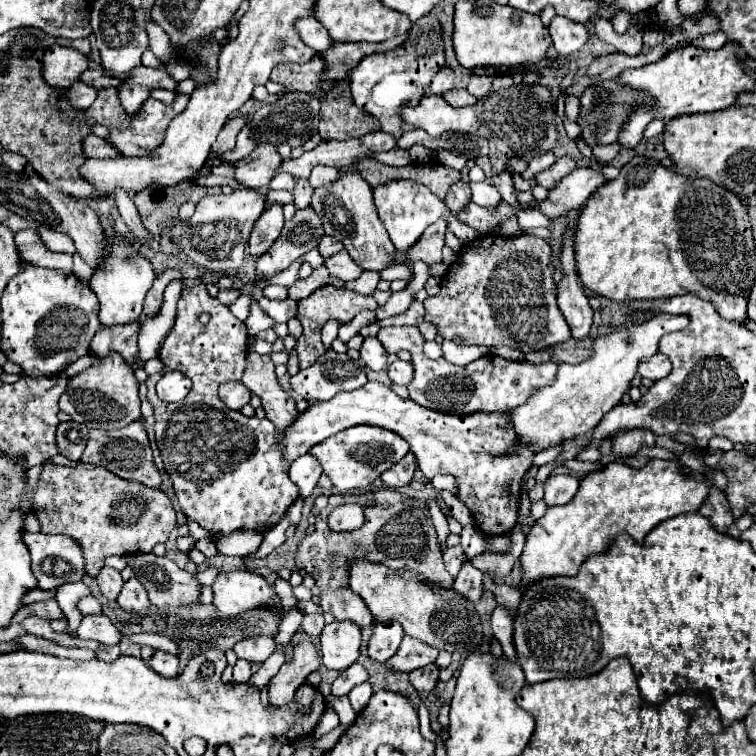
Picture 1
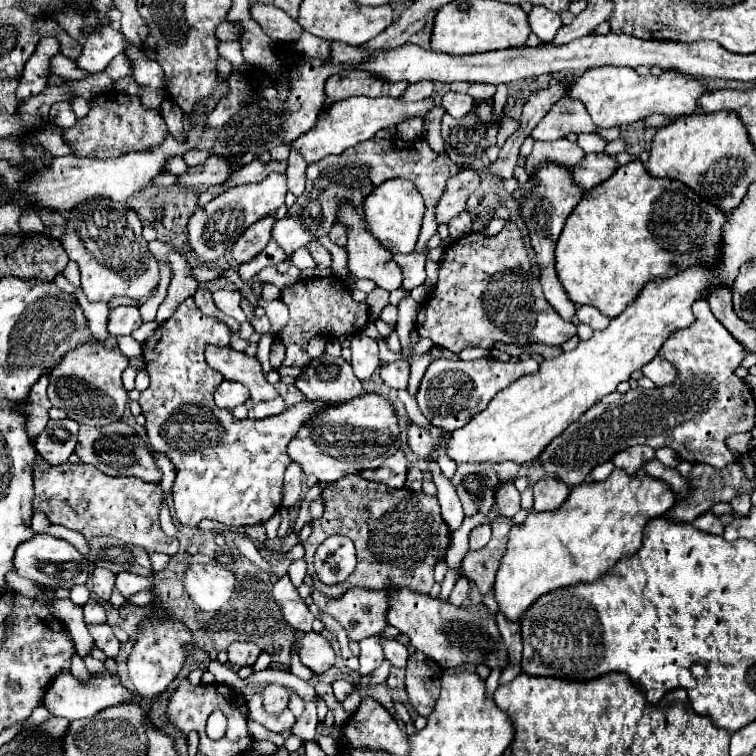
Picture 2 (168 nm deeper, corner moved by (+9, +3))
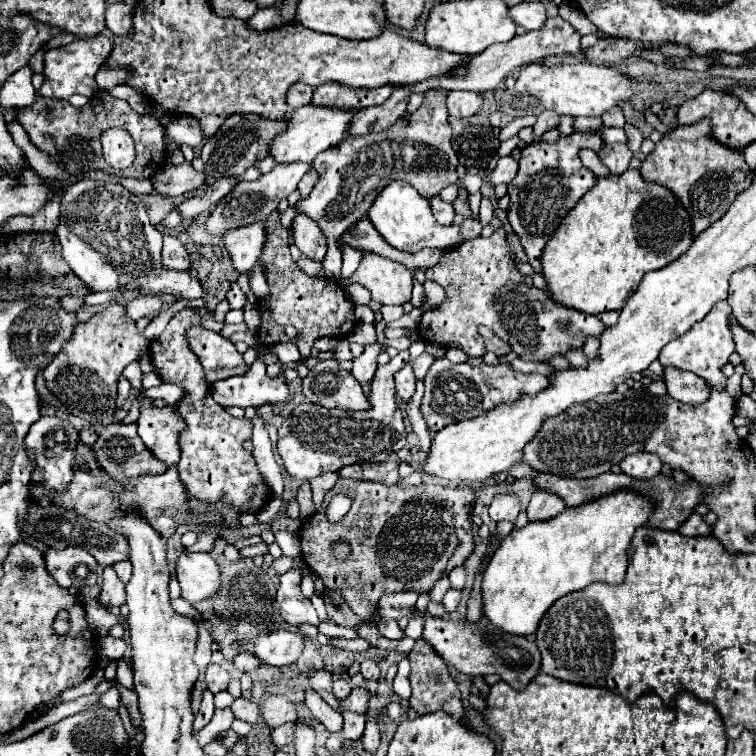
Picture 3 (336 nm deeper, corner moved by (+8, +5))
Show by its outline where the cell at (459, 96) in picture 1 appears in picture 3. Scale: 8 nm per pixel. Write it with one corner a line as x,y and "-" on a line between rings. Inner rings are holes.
450,91
448,93
448,113
452,117
472,117
480,111
484,99
474,91

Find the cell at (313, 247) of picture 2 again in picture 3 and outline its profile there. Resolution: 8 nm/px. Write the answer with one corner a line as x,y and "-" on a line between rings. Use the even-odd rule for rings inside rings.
296,215
290,225
290,233
294,237
294,245
302,251
302,255
306,255
308,259
314,259
314,261
324,259
328,239
324,237
324,233
316,225
316,221
312,221
306,215

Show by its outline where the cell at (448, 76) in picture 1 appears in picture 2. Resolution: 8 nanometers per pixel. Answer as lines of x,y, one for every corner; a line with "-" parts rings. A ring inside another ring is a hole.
419,81
415,85
409,85
405,95
401,99
407,99
407,101
419,101
419,99
425,99
433,95
433,83
431,81

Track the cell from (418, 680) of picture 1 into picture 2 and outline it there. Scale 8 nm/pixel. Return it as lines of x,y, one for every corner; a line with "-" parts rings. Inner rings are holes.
383,641
383,649
385,649
385,657
393,663
393,667
407,667
407,659
409,659
409,653
407,649
397,643
397,641

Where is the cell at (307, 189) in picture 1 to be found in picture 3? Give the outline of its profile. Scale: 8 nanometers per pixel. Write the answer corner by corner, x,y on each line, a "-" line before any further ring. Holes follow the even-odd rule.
312,169
310,173
306,173
306,175
302,177
302,181
300,181
300,185
298,185
300,195
302,195
302,197
308,197
308,195
312,193
312,189
314,189
316,183
318,183
318,173

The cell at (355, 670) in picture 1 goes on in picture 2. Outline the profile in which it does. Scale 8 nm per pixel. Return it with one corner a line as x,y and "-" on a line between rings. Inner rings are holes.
321,697
305,703
305,711
303,715
297,719
297,723
293,725
293,735
299,735
303,741
315,739
315,727
317,727
317,703
321,701

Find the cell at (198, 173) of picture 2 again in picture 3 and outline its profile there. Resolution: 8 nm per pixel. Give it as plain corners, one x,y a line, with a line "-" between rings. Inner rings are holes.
184,161
182,165
174,167
162,167
156,177
152,177
152,185
154,191
166,197
178,197
178,195
186,195
188,191
200,189
204,185
204,173
198,173
192,163

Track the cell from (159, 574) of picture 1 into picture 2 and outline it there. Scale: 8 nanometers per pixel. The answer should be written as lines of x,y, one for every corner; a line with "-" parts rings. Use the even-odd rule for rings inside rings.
91,539
91,561
97,567
107,567
111,573
119,575
123,571
141,577
153,577
155,571
149,561
149,553
143,547
119,543
119,539

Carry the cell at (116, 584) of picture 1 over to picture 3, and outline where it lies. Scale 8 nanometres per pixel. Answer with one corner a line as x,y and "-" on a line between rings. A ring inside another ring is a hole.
106,567
102,573
102,593
100,593
98,601
104,607
114,607
114,605
122,607
126,603
124,583
118,579
118,575
112,567

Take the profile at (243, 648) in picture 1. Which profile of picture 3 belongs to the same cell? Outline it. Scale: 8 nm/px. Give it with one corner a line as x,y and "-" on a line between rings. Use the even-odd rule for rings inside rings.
244,651
244,653
238,653
238,655
234,657
234,665
236,665
236,669
240,669
240,671
252,671
252,669
256,669
256,667
260,665
260,661
258,661
258,657
256,657
254,653

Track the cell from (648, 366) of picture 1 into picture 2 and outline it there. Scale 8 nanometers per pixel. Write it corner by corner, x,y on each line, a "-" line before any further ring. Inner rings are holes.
657,355
653,361
649,361
647,365
643,365
641,371
643,371
643,375
649,377
657,387
675,383
675,375
677,375
675,367
673,367
669,361
665,361
663,357
659,357
659,355

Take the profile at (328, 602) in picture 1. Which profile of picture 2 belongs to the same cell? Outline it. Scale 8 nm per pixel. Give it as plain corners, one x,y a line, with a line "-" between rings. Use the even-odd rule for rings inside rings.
349,589
339,599
329,599
323,593
313,593
315,605
333,615
347,631
349,639
361,641
369,635
377,635
387,627
383,621
383,613
387,607
385,591
369,591
369,589

